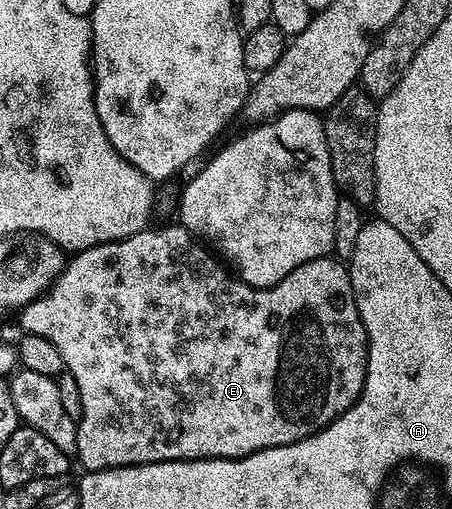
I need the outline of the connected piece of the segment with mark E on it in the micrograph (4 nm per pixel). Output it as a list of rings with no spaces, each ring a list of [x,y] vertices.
[[[176,223],[164,225],[161,229],[149,227],[121,241],[107,241],[73,252],[56,281],[19,310],[18,317],[25,334],[33,333],[58,347],[64,369],[74,375],[74,383],[78,383],[82,415],[76,422],[78,443],[74,457],[80,460],[84,471],[119,469],[122,465],[152,465],[156,461],[235,459],[249,457],[251,453],[270,447],[289,445],[325,429],[334,418],[345,413],[360,397],[366,379],[368,336],[354,299],[348,266],[343,260],[332,255],[310,259],[310,263],[294,267],[294,271],[290,271],[290,275],[277,285],[256,289],[229,272],[199,240]]]

